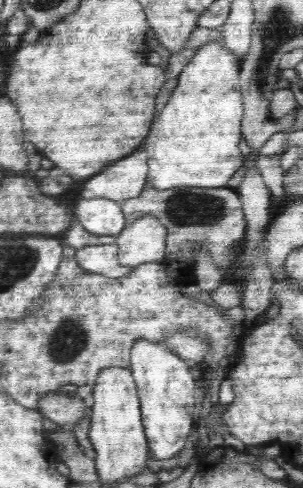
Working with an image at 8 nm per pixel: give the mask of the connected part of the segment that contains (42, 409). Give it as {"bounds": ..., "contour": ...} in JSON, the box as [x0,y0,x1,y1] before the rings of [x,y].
{"bounds":[37,392,90,429],"contour":[[[59,392],[44,394],[37,409],[42,416],[66,429],[77,424],[86,414],[90,414],[81,397],[72,397]]]}

